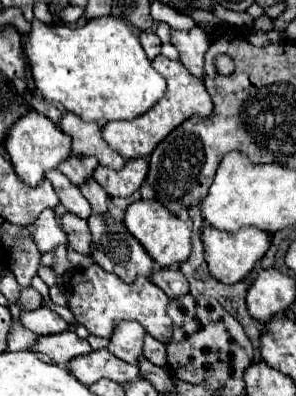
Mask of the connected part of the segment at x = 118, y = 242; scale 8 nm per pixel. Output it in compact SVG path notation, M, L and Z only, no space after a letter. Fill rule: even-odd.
M91 214L87 222L89 222L89 230L93 234L93 254L91 256L105 272L117 274L127 284L135 282L135 278L139 278L139 276L151 278L155 262L151 262L151 256L145 254L143 246L139 246L135 242L135 238L131 238L131 234L127 234L127 228L123 222L113 220L111 214L103 214L103 216Z

